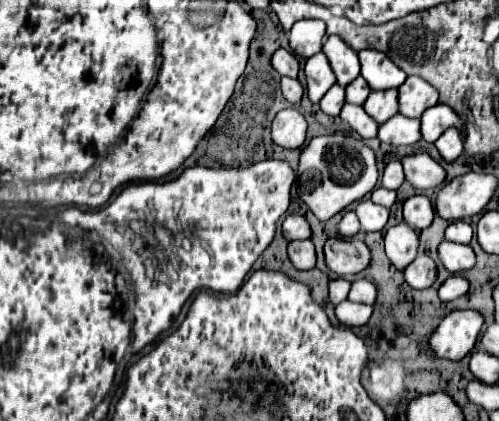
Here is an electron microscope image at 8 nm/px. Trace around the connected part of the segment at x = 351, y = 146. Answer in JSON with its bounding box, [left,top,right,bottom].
[298,133,378,221]

